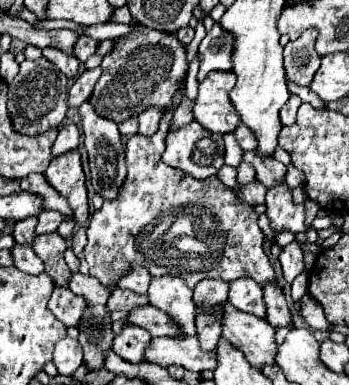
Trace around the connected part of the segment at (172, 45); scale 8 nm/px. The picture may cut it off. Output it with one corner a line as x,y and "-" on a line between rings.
138,24
134,32
114,38
114,48
102,58
100,68
102,76
90,96
90,102
100,116
116,120
116,124
120,124
130,116
142,114
148,108
158,108
166,112
172,106
176,92
182,90
182,102
178,104
178,128
194,120
194,100
184,96
184,76
188,72
186,48
174,34
158,32

